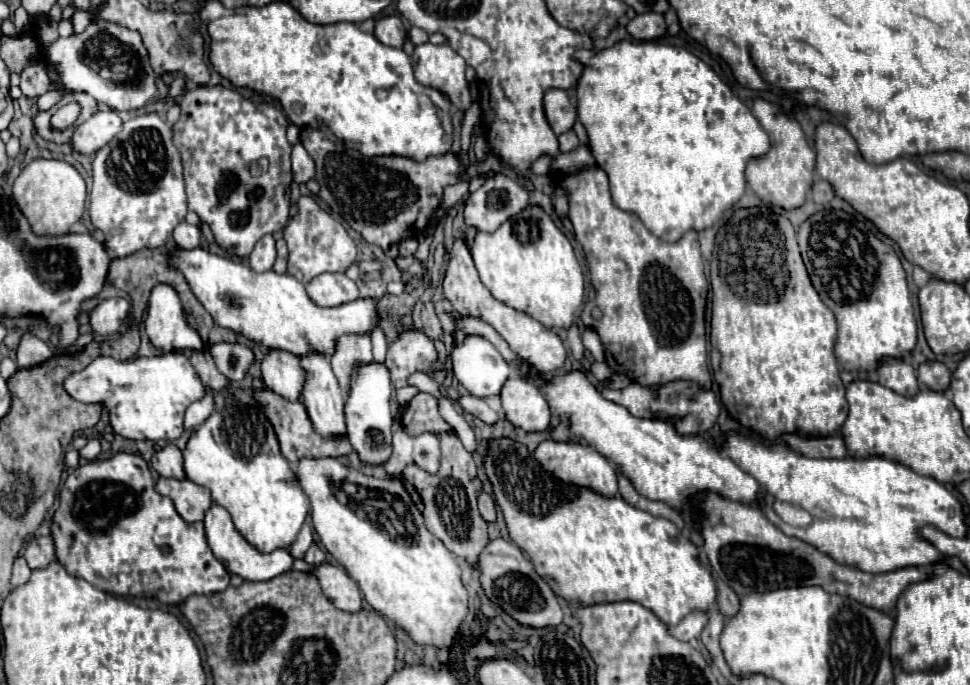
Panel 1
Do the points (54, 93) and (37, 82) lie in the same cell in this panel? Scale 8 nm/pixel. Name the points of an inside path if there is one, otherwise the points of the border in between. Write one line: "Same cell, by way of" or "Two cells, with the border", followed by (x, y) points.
Two cells, with the border (35, 101), (40, 96), (42, 96), (42, 94), (45, 94), (51, 88), (51, 85)

